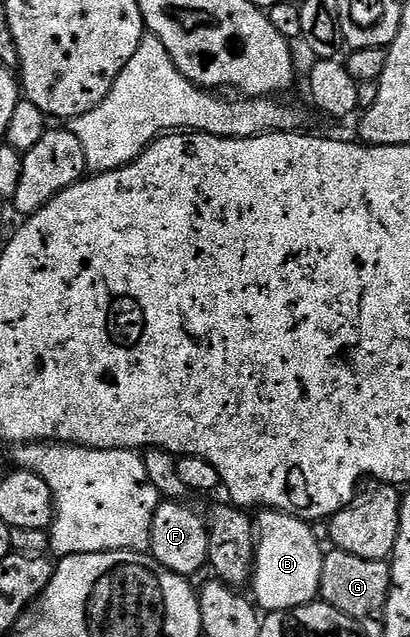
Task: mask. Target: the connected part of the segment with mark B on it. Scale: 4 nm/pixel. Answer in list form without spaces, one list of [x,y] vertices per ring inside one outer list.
[[[263,510],[258,516],[255,562],[249,581],[249,588],[255,591],[254,603],[267,614],[288,612],[316,603],[321,586],[325,548],[320,540],[313,538],[311,524],[298,516],[289,515],[288,512]]]

